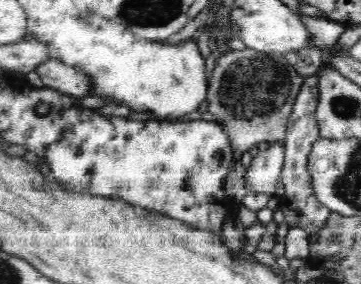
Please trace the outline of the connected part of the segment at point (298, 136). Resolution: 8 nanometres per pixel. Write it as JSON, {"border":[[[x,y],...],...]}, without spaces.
{"border":[[[318,73],[307,76],[306,82],[300,88],[295,99],[291,114],[288,118],[288,125],[285,135],[285,163],[282,169],[280,181],[284,185],[285,197],[280,202],[284,218],[289,227],[298,227],[308,233],[318,233],[328,221],[332,211],[324,206],[314,194],[312,177],[308,168],[308,157],[312,151],[312,145],[319,139],[319,125],[315,116],[320,90],[317,84],[320,83]]]}

